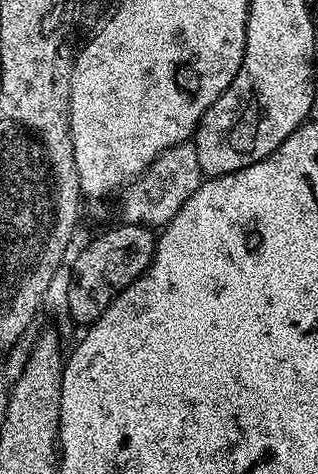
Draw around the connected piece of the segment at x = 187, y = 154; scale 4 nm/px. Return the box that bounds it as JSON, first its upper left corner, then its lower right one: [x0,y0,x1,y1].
[121,142,203,229]

